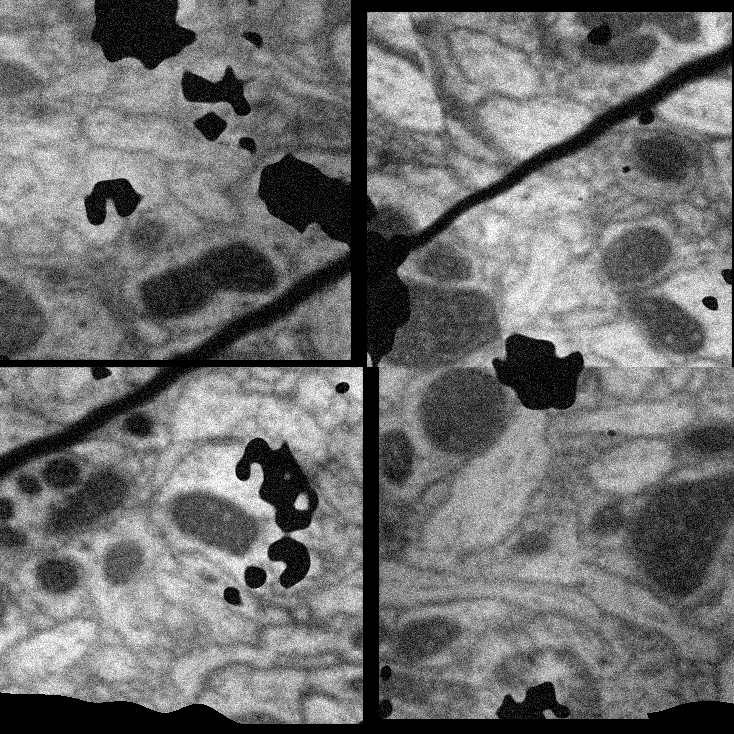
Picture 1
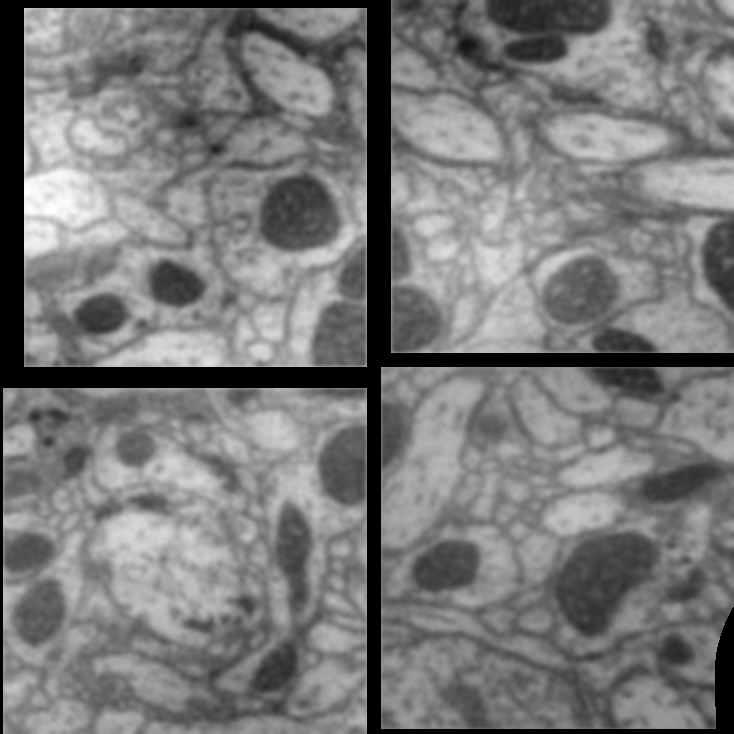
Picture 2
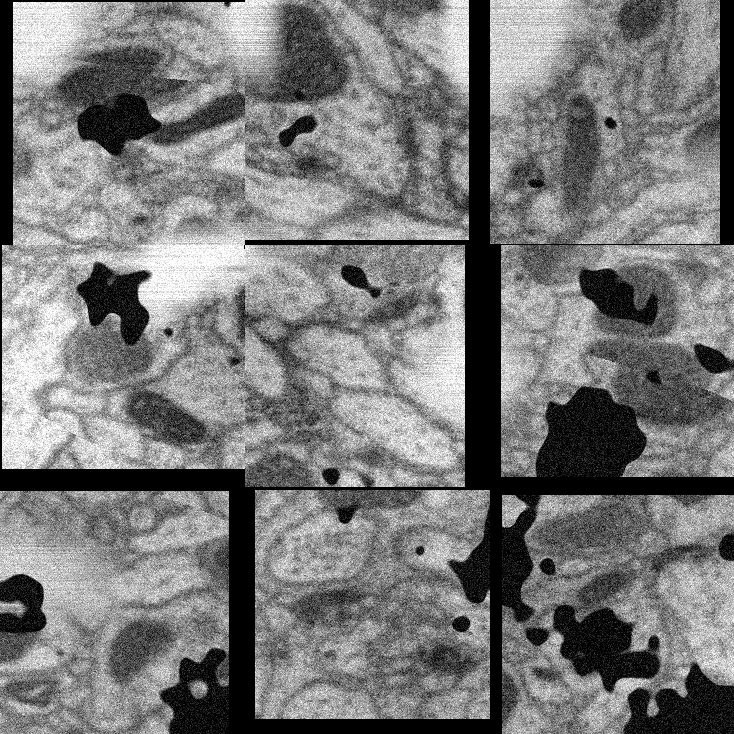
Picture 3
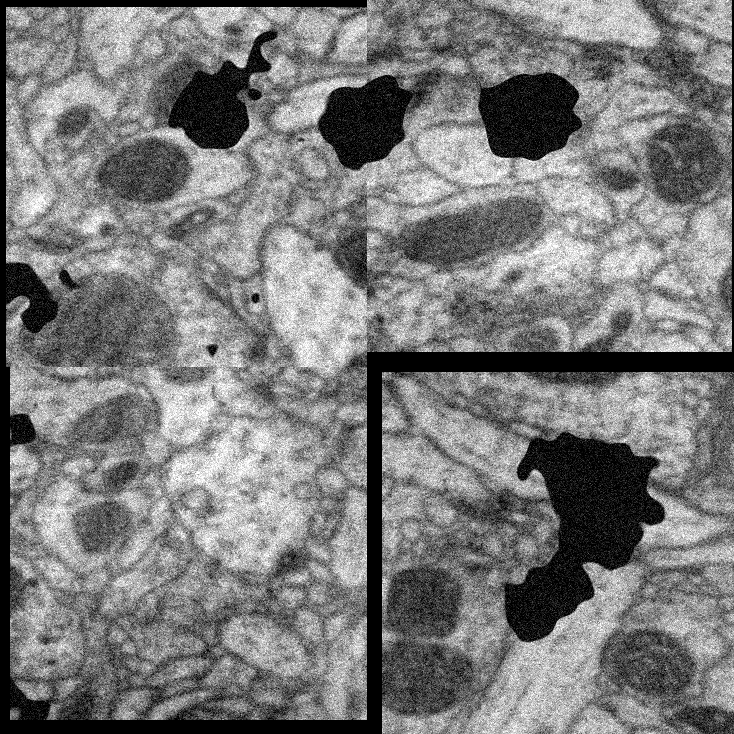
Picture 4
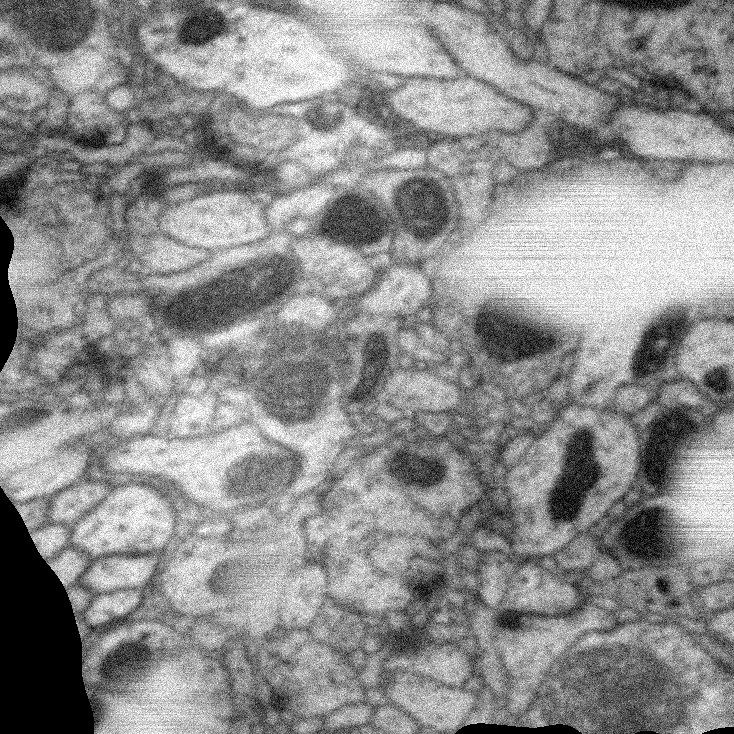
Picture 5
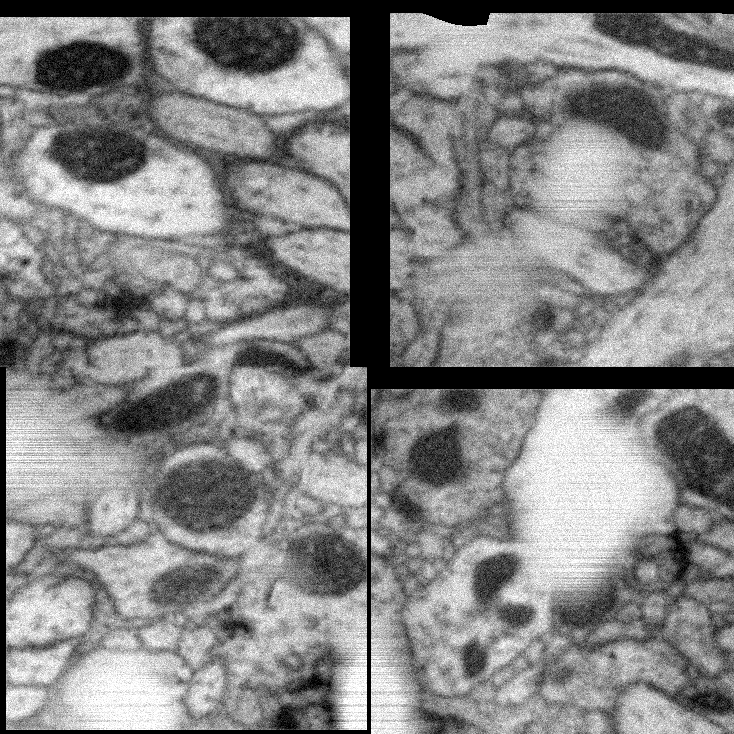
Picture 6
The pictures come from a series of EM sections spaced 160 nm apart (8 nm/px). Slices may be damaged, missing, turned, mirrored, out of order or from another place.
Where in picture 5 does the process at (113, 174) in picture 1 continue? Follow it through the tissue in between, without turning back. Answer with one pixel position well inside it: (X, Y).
(219, 219)

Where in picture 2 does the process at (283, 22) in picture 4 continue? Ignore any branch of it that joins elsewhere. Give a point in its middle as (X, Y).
(572, 389)

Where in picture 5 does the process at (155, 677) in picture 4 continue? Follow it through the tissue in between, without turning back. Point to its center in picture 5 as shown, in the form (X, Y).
(350, 716)

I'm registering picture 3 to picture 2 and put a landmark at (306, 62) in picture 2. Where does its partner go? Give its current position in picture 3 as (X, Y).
(284, 351)

